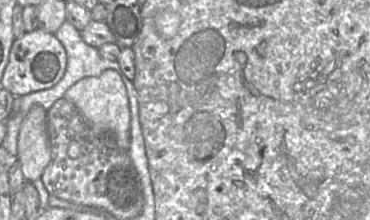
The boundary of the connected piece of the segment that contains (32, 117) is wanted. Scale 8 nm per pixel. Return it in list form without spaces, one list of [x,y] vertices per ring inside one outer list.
[[[34,106],[23,120],[18,135],[17,160],[28,183],[40,180],[51,160],[47,133],[47,110]]]

